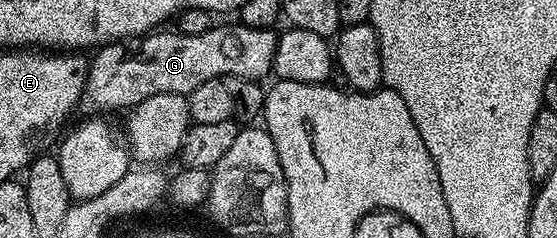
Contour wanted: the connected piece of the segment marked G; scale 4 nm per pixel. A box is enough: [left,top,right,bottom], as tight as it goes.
[80,22,278,114]

